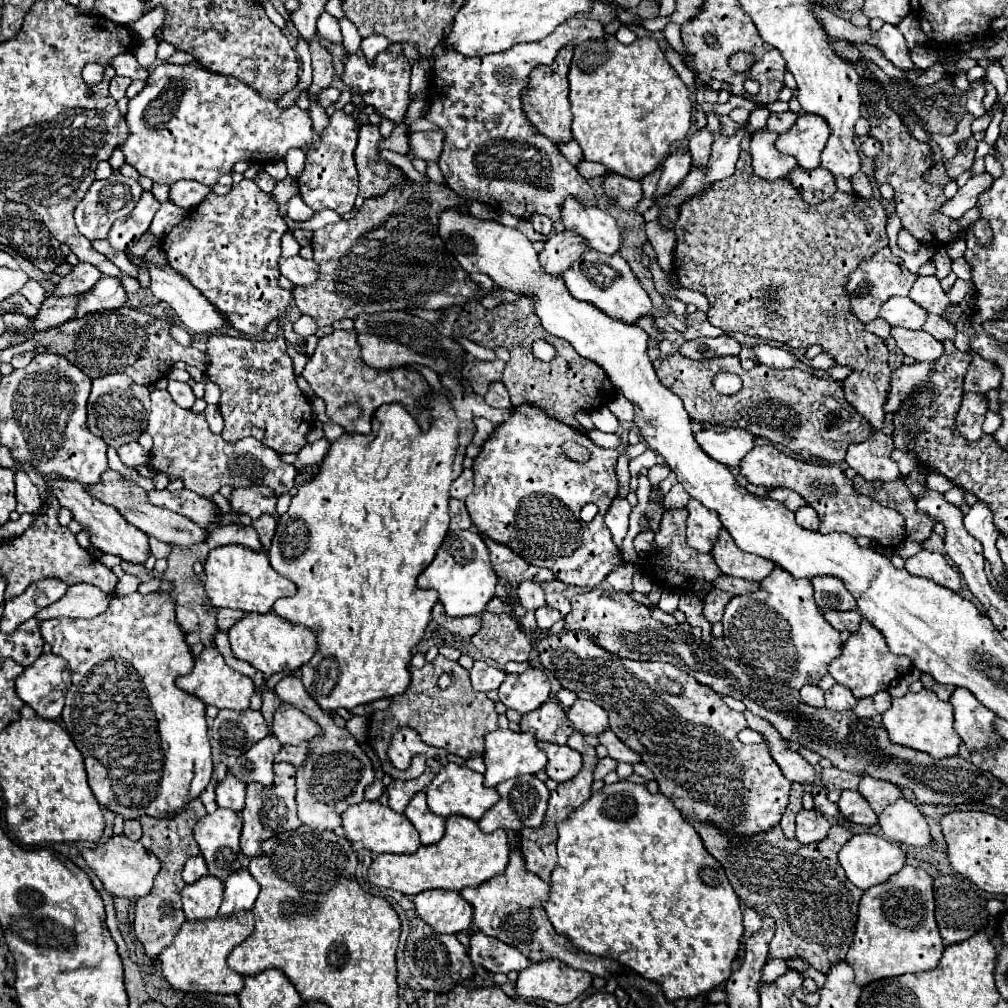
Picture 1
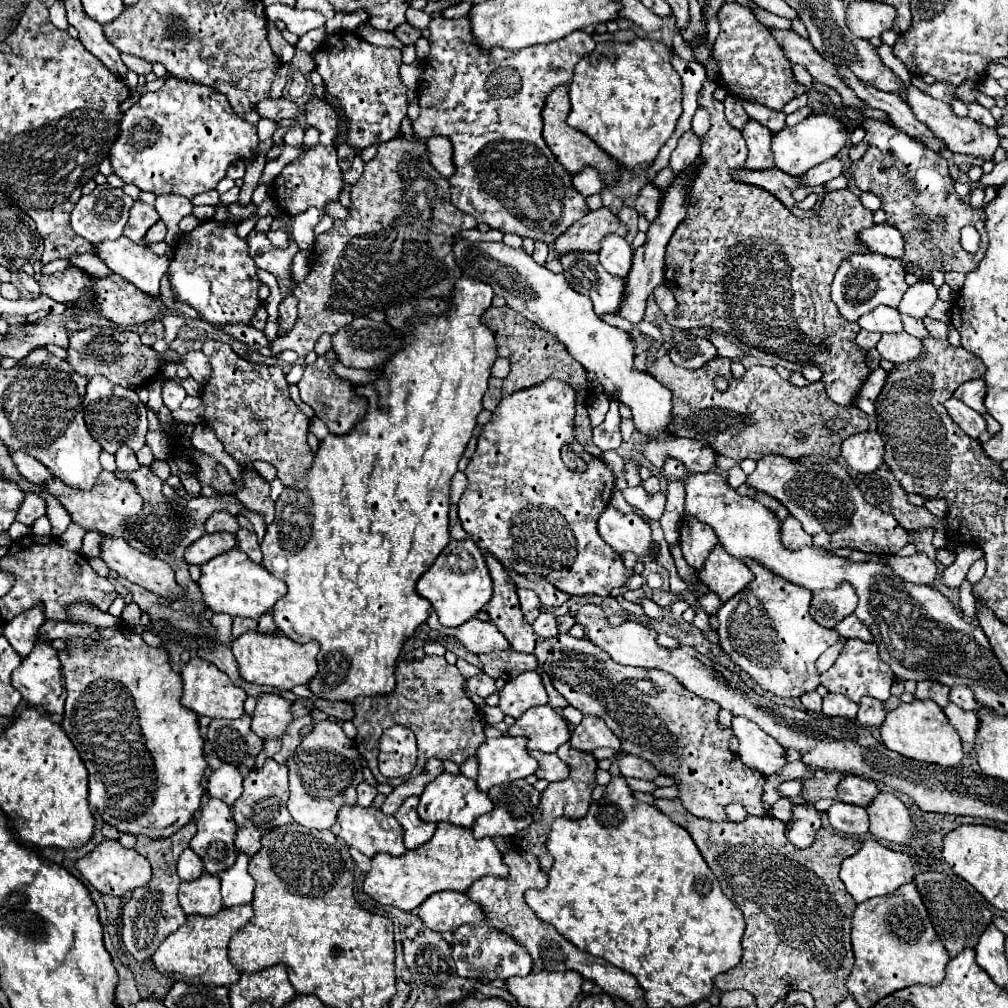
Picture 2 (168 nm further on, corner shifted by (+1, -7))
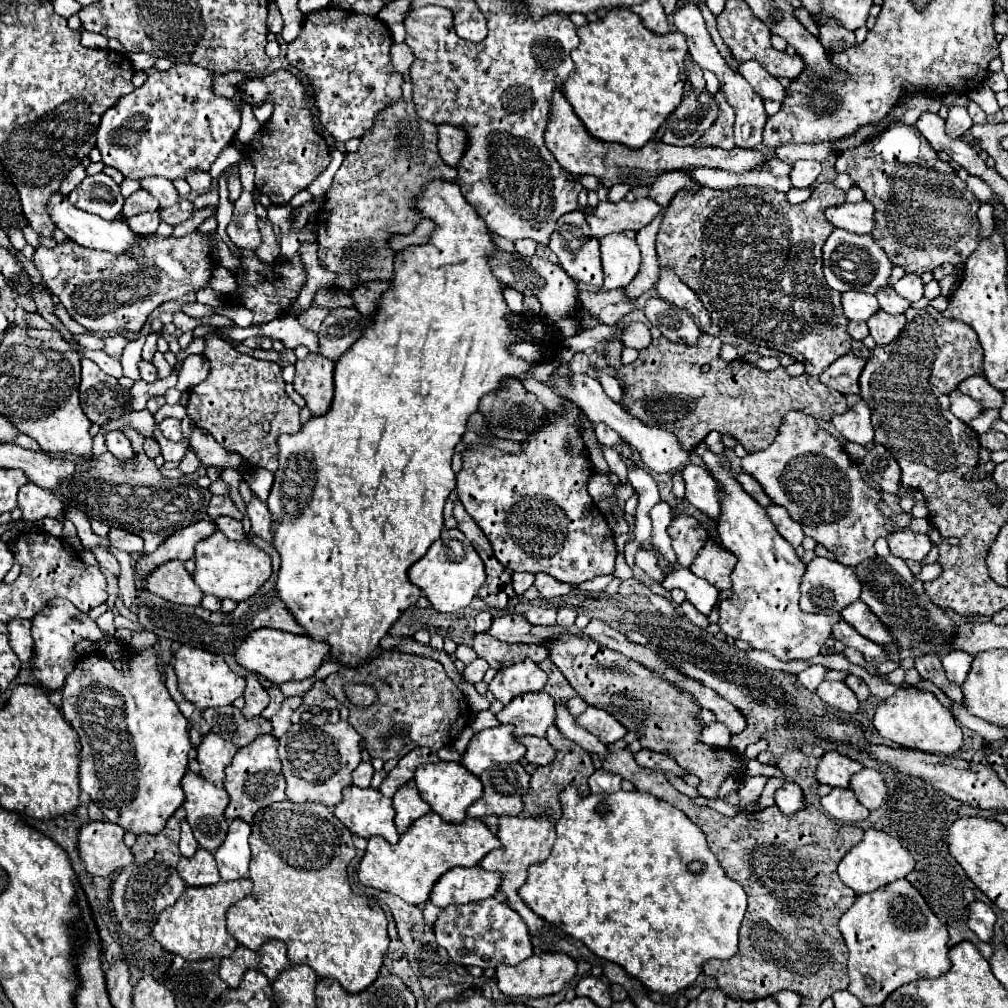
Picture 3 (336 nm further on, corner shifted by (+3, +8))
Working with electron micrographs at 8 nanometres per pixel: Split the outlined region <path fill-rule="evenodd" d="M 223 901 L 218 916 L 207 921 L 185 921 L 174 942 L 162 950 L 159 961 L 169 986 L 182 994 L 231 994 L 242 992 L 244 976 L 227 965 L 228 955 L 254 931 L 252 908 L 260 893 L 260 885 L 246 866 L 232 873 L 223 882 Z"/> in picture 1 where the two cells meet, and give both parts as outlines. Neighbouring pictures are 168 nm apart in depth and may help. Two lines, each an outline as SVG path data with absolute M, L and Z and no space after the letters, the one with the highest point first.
M246 866L228 876L223 882L223 887L223 901L220 904L219 917L252 910L260 893L260 885L247 871Z
M251 910L232 913L227 917L217 916L207 921L185 921L174 942L159 956L162 974L169 986L182 994L240 994L244 976L232 971L227 959L234 947L252 934L254 926L255 918Z

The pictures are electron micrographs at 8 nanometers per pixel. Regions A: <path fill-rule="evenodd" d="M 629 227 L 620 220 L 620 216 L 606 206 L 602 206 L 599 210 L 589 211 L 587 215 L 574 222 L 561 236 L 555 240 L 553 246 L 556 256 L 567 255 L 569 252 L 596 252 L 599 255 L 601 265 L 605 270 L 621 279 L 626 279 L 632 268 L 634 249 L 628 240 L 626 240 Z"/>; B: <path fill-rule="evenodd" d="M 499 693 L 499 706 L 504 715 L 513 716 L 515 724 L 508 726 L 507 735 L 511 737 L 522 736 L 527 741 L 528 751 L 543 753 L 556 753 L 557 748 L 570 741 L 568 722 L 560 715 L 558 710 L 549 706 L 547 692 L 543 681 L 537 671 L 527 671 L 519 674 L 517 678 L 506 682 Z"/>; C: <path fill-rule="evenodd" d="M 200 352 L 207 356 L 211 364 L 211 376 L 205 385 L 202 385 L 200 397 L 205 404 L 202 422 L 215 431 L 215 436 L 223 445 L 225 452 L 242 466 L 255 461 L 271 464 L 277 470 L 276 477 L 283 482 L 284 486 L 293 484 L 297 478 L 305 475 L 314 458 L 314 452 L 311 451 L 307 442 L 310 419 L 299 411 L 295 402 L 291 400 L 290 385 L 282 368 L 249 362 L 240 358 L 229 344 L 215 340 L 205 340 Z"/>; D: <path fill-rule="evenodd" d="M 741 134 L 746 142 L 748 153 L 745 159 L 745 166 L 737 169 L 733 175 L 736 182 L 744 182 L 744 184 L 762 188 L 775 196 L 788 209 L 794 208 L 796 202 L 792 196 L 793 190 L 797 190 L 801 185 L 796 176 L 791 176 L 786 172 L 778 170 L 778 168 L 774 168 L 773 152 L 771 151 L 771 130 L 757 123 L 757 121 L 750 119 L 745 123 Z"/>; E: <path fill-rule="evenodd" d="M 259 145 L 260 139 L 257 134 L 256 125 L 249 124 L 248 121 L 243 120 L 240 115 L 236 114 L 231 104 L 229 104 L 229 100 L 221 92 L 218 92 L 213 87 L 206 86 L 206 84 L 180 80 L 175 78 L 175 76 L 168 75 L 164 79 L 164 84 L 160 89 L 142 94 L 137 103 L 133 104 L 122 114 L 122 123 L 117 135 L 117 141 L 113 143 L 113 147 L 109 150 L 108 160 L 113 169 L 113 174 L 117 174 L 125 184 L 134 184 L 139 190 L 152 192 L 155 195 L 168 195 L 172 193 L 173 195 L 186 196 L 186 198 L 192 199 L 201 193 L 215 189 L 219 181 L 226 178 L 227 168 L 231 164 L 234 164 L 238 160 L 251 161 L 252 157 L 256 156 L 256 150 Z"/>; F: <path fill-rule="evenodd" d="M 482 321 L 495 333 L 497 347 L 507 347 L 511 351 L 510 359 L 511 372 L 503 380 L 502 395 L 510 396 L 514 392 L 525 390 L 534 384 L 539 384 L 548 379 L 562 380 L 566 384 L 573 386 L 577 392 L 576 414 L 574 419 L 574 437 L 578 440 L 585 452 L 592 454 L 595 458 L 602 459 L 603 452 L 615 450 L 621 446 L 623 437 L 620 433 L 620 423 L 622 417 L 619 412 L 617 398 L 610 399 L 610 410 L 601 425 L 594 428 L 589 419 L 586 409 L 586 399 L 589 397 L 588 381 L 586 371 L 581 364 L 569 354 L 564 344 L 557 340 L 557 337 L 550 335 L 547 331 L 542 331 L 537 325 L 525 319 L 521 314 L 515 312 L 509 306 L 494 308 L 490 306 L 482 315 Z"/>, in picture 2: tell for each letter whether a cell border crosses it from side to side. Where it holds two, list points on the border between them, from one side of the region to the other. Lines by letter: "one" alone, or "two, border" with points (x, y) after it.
A: two, border (625, 237), (617, 233), (610, 233), (600, 243), (598, 252)
B: two, border (546, 704), (529, 707), (516, 719)
C: one
D: two, border (743, 167), (754, 170), (767, 167), (773, 168)
E: one
F: two, border (593, 427), (591, 440), (602, 452)

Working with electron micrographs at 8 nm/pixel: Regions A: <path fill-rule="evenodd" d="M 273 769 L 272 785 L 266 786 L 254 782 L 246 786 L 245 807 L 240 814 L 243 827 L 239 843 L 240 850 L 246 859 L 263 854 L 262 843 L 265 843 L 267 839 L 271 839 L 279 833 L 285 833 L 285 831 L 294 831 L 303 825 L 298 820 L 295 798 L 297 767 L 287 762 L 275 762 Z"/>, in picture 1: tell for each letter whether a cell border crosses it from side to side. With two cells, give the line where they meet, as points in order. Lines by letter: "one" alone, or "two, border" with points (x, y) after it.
A: one

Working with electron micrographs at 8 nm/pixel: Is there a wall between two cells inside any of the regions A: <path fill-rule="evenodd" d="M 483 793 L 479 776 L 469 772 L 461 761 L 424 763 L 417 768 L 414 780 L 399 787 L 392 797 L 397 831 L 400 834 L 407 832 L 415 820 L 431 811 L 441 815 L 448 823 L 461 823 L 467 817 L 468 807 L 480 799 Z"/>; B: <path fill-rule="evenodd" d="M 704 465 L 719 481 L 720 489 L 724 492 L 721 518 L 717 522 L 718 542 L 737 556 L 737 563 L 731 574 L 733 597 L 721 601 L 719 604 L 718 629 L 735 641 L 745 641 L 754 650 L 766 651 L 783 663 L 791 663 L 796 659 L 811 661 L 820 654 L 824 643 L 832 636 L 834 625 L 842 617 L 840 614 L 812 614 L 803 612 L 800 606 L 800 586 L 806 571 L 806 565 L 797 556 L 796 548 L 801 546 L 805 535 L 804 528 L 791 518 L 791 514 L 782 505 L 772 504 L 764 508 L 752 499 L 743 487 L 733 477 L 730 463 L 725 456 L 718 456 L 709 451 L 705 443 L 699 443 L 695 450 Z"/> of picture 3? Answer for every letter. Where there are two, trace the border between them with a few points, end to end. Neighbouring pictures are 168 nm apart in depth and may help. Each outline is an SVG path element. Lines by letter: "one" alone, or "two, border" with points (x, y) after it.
A: two, border (414, 780), (420, 797), (432, 810)
B: two, border (766, 508), (766, 515), (774, 524), (777, 532), (795, 548)

